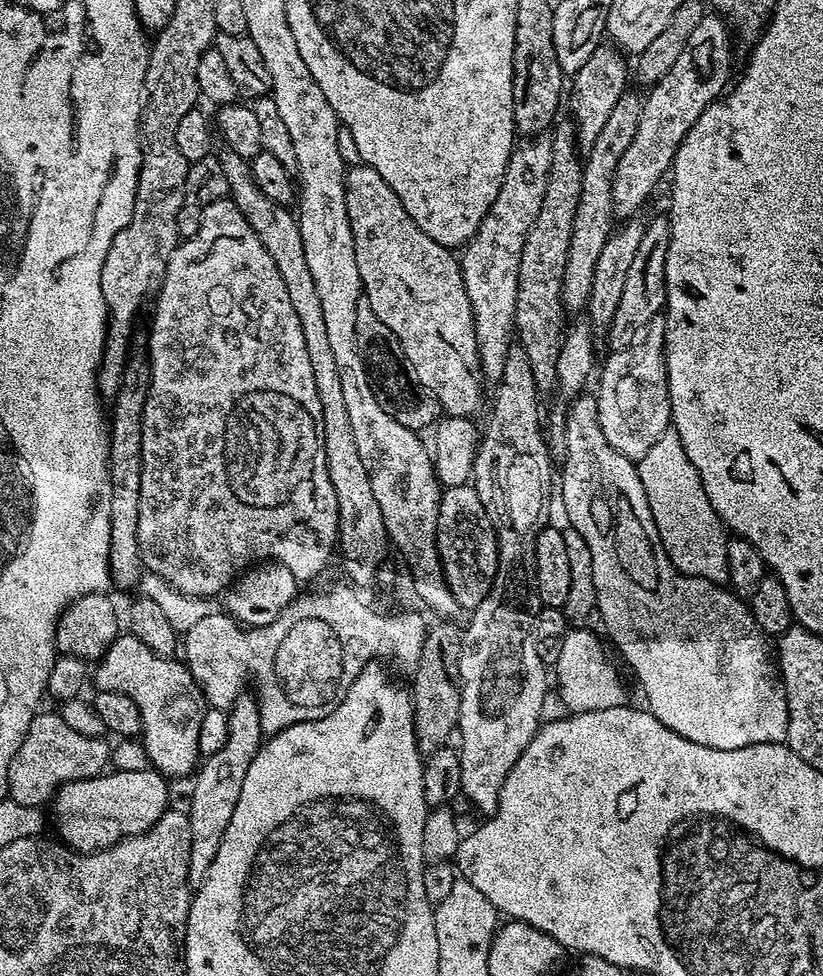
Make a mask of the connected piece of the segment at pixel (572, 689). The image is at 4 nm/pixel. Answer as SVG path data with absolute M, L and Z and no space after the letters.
M580 626L571 627L564 636L562 648L559 650L558 662L554 665L554 684L558 686L558 694L565 711L576 715L590 710L621 708L627 705L626 688L615 668L610 662L599 638L592 631Z

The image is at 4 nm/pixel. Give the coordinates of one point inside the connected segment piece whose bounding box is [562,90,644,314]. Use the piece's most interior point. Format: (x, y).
(593, 225)

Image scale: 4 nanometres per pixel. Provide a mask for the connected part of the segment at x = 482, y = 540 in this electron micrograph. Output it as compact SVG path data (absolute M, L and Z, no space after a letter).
M471 483L450 486L440 493L436 549L444 571L444 581L450 586L450 594L459 602L461 609L471 610L486 598L496 577L498 546L496 532L492 529L486 506L478 498L478 490Z

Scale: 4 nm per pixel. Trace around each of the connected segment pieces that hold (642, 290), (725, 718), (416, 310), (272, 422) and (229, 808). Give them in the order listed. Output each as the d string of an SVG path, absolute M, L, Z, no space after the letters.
M667 215L656 216L652 221L650 219L647 221L642 234L642 243L638 245L638 254L634 254L634 263L630 265L630 270L626 273L626 287L622 289L622 299L618 301L618 310L614 310L614 318L606 330L609 349L630 346L638 330L642 330L646 322L650 322L655 316L665 311L668 295L664 279L671 233L672 226Z
M580 394L568 404L562 425L564 431L564 469L558 472L558 496L564 503L564 512L568 515L567 523L578 534L582 534L586 546L590 546L590 562L594 562L594 590L596 591L596 612L608 631L614 647L632 667L644 696L648 699L647 711L651 712L662 726L674 730L674 734L682 734L690 742L698 742L698 746L710 746L714 750L738 750L751 744L783 744L788 738L788 707L784 682L780 678L777 661L768 653L769 641L754 622L752 609L741 597L727 587L715 584L712 580L687 576L672 564L671 558L660 541L658 526L654 526L654 514L650 514L650 502L646 502L646 490L642 490L642 478L638 474L636 464L628 460L610 442L606 442L606 434L602 434L602 426L598 422L598 402L595 395Z
M356 162L353 168L351 165L345 171L344 185L346 186L346 214L350 218L350 230L354 234L354 258L358 258L358 274L360 275L363 299L368 301L370 310L374 310L374 314L378 314L378 318L382 318L382 322L386 322L386 326L390 326L394 338L398 338L398 342L402 346L402 354L406 358L408 369L412 371L412 376L440 403L441 409L450 416L475 417L475 412L480 408L480 399L484 396L483 386L485 387L485 385L482 383L480 371L474 314L470 310L470 298L466 298L466 282L462 282L462 270L457 253L451 248L443 248L438 242L434 242L434 238L430 238L430 234L426 234L416 225L414 218L410 218L410 214L406 214L406 206L402 206L398 194L394 194L394 190L390 190L390 186L386 186L386 178L382 178L382 174L378 174L378 170L368 167L363 162Z
M230 198L210 202L202 214L198 234L177 243L155 300L156 313L152 316L152 333L148 336L146 349L152 377L142 414L141 493L137 522L137 546L143 567L161 576L174 591L184 596L219 597L253 562L284 564L300 582L314 579L334 556L338 544L338 510L334 486L330 486L330 474L326 470L326 446L322 442L322 406L314 386L314 370L310 370L310 357L306 355L306 342L302 339L302 322L298 322L298 314L294 314L286 282L282 282L274 258L266 254L266 246L258 242L258 234L250 230L250 222L242 218L242 210L238 210Z
M241 694L232 707L227 709L226 715L228 717L226 742L223 743L222 750L218 750L218 754L207 757L199 765L191 781L192 797L186 805L190 822L188 883L192 886L199 886L208 877L210 862L214 862L214 854L218 854L222 834L226 834L226 826L230 826L230 814L234 814L234 806L238 806L238 794L242 794L242 782L246 779L246 770L250 770L250 762L254 762L262 743L260 707L255 695Z

